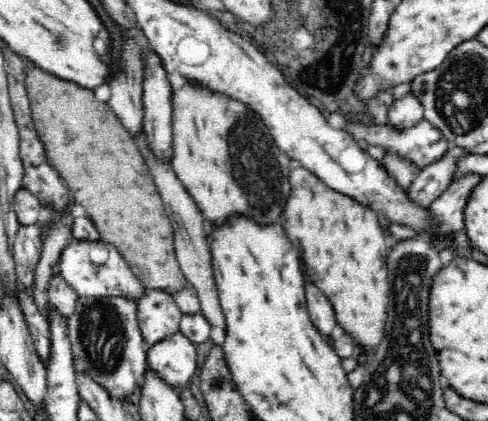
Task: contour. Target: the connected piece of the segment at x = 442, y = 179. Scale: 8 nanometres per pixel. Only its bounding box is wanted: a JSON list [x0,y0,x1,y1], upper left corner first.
[406,146,469,208]

